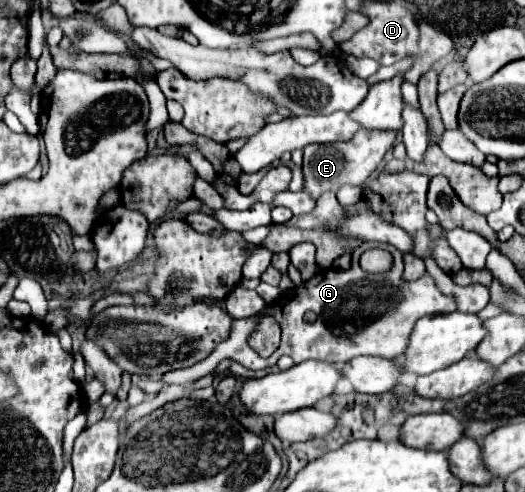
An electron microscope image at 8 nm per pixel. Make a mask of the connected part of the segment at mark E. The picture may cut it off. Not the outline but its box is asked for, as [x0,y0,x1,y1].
[304,129,398,199]

